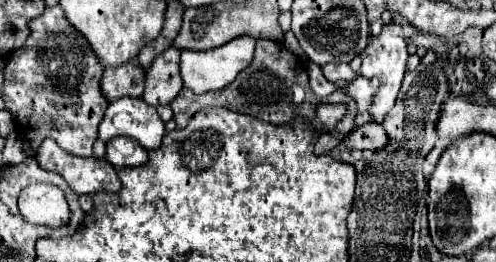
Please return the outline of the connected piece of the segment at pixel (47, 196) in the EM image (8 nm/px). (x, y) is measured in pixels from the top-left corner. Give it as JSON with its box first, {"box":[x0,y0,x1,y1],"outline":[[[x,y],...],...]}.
{"box":[18,183,70,227],"outline":[[[36,183],[26,187],[20,193],[18,199],[20,213],[26,217],[26,221],[34,225],[50,225],[50,227],[60,227],[68,223],[70,211],[64,193],[46,183]]]}

